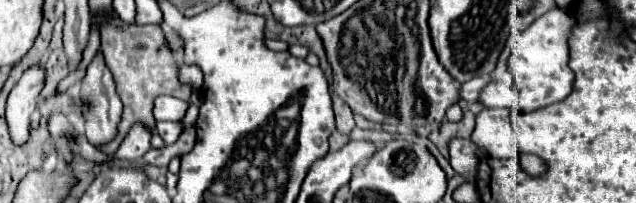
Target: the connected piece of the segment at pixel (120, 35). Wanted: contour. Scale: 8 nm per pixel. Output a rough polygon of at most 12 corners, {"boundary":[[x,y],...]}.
{"boundary":[[104,24],[104,58],[124,104],[114,154],[160,94],[188,100],[160,24]]}

